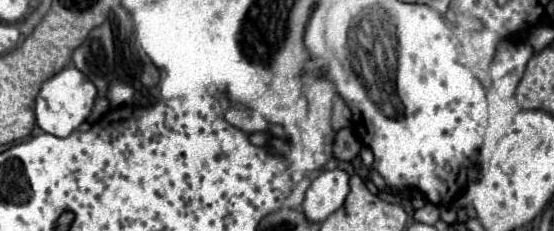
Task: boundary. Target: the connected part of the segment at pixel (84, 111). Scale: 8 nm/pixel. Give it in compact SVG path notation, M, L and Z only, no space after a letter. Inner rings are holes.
M66 67L42 85L36 97L36 125L54 137L68 137L80 127L80 123L86 121L94 107L94 99L96 87L92 81L88 81L88 77L84 77L84 73L80 73L76 67Z

